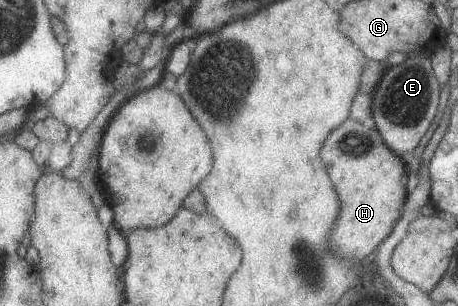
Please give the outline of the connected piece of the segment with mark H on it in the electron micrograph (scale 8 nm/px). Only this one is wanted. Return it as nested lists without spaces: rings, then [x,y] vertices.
[[[343,121],[337,129],[327,137],[321,159],[327,167],[327,173],[335,185],[335,191],[341,199],[341,211],[333,225],[333,233],[329,233],[329,249],[337,257],[345,259],[365,259],[383,239],[385,239],[398,222],[403,211],[406,197],[410,190],[413,177],[408,177],[410,166],[396,154],[384,141],[378,129],[367,129],[357,121]]]

